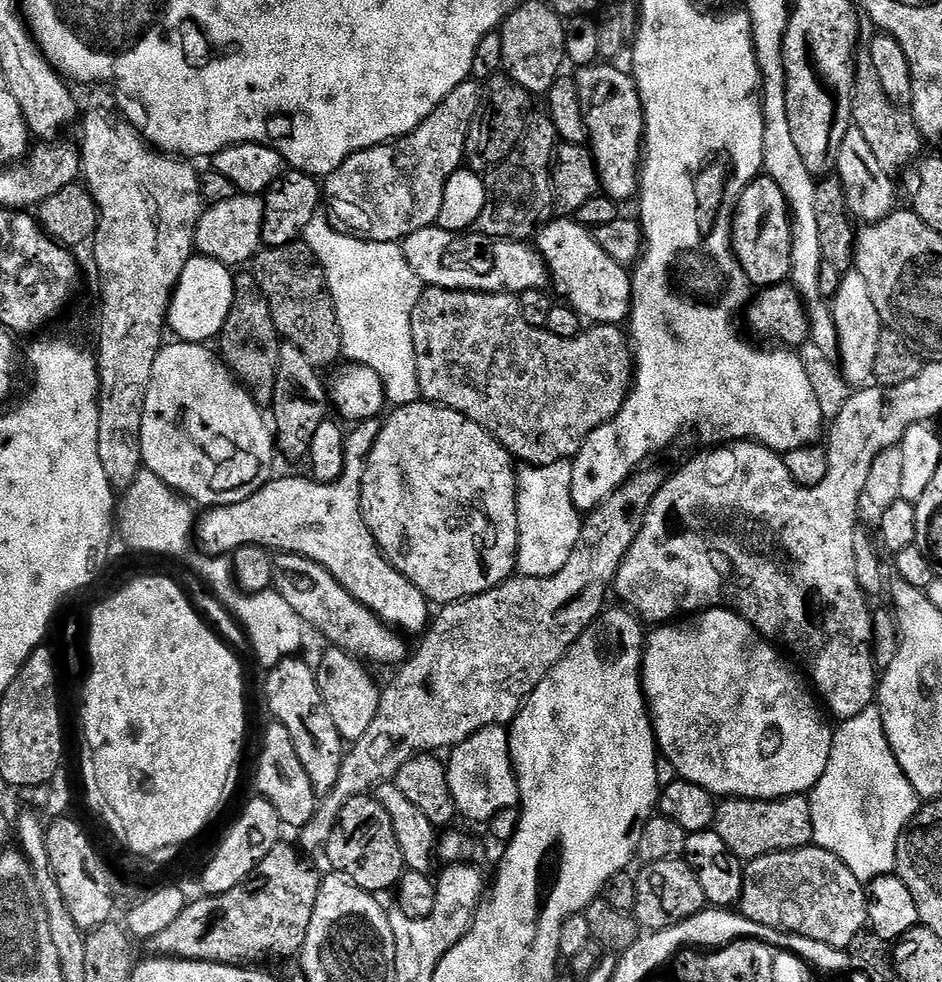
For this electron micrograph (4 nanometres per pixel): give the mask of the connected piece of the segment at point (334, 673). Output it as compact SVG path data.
M329 647L326 650L314 668L318 688L340 736L353 744L362 734L366 734L370 723L374 722L380 705L381 691L365 669L367 667L357 657L349 655L340 648Z

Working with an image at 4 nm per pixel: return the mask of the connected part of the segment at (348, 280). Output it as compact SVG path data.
M317 214L307 223L302 240L310 246L316 260L323 266L324 279L328 284L339 322L340 336L343 338L343 357L351 363L365 365L380 376L389 405L417 403L421 394L412 341L412 307L418 302L422 285L408 261L404 259L401 245L376 243L342 232L324 214Z

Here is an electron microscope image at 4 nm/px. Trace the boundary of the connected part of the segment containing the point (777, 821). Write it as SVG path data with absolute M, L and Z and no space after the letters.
M807 795L784 796L780 800L724 798L716 806L714 830L734 855L745 862L775 852L793 852L813 843L812 801Z

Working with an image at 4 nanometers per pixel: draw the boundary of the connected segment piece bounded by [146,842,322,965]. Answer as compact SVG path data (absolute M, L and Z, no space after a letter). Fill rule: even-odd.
M281 842L274 846L274 850L270 850L270 854L266 854L266 858L262 858L262 862L256 865L255 872L243 880L238 886L234 886L234 890L226 890L226 894L221 896L210 896L207 894L201 895L201 900L194 899L188 902L182 910L182 914L175 919L166 930L158 934L156 937L150 937L146 940L146 946L152 954L156 956L171 956L177 960L201 960L202 962L214 962L215 964L234 964L239 965L241 962L260 962L256 960L264 960L267 956L292 956L303 949L306 942L306 930L310 926L310 918L314 915L314 902L318 902L318 890L320 889L321 873L316 873L306 861L303 860L301 853L295 847L291 848L287 842Z

